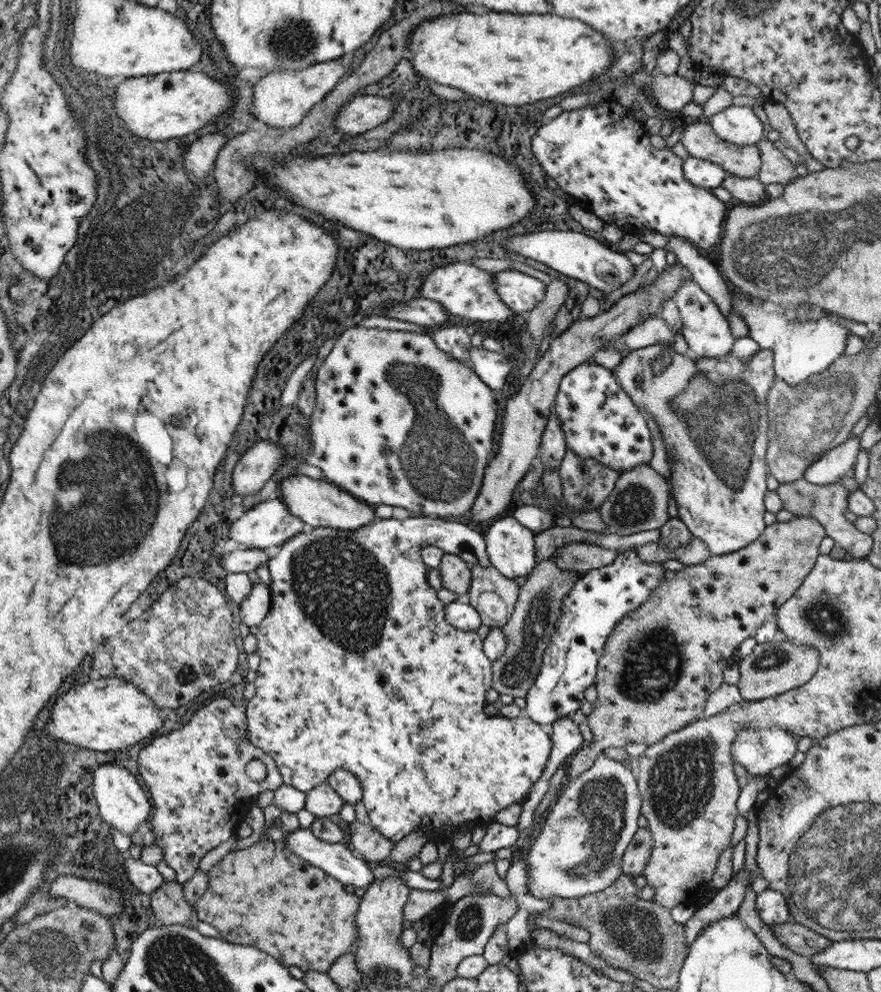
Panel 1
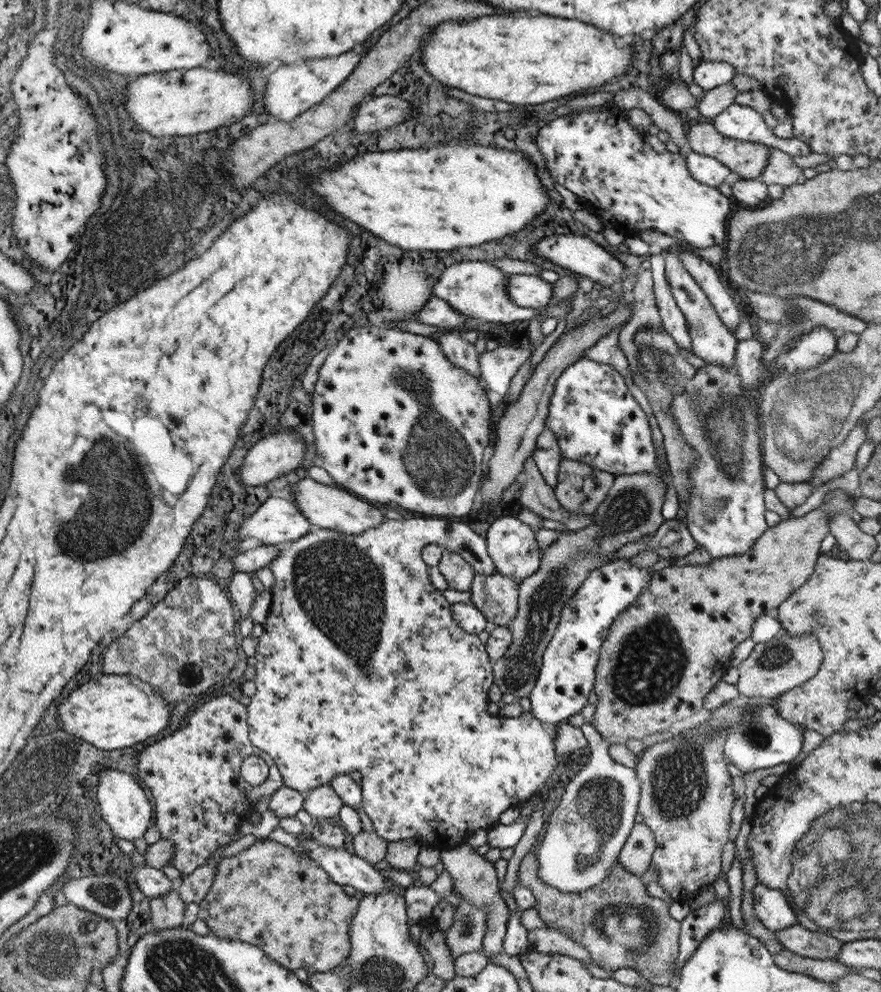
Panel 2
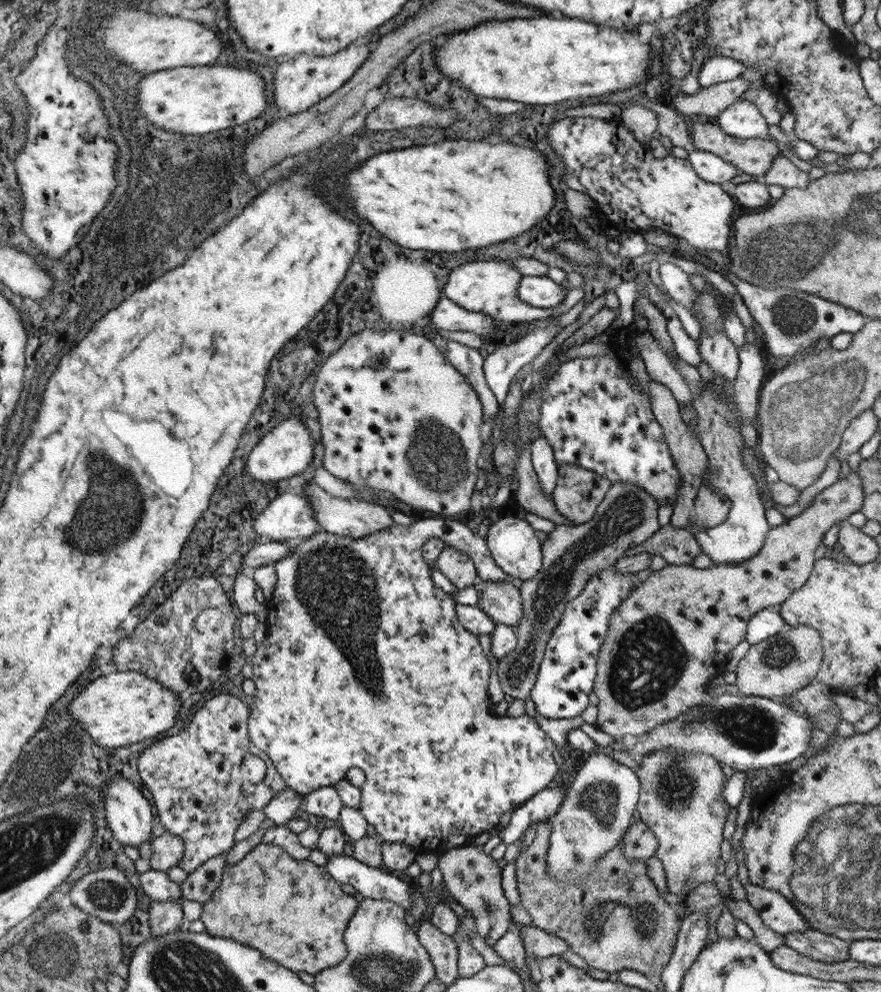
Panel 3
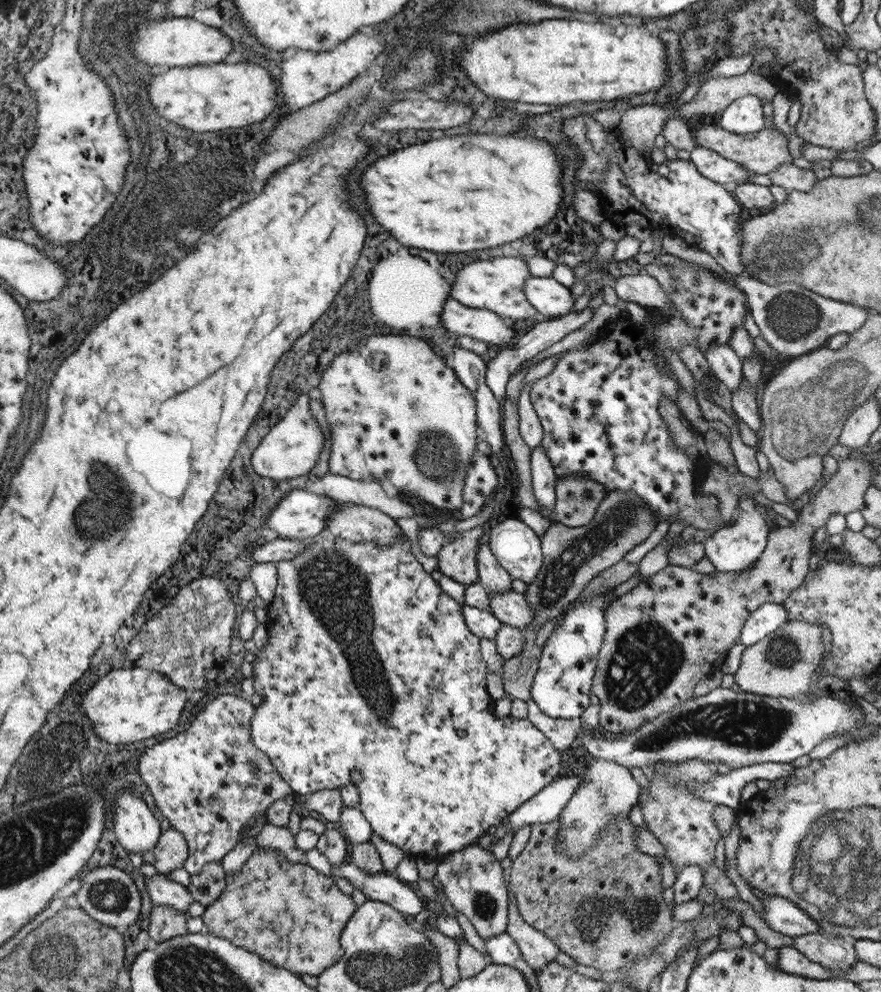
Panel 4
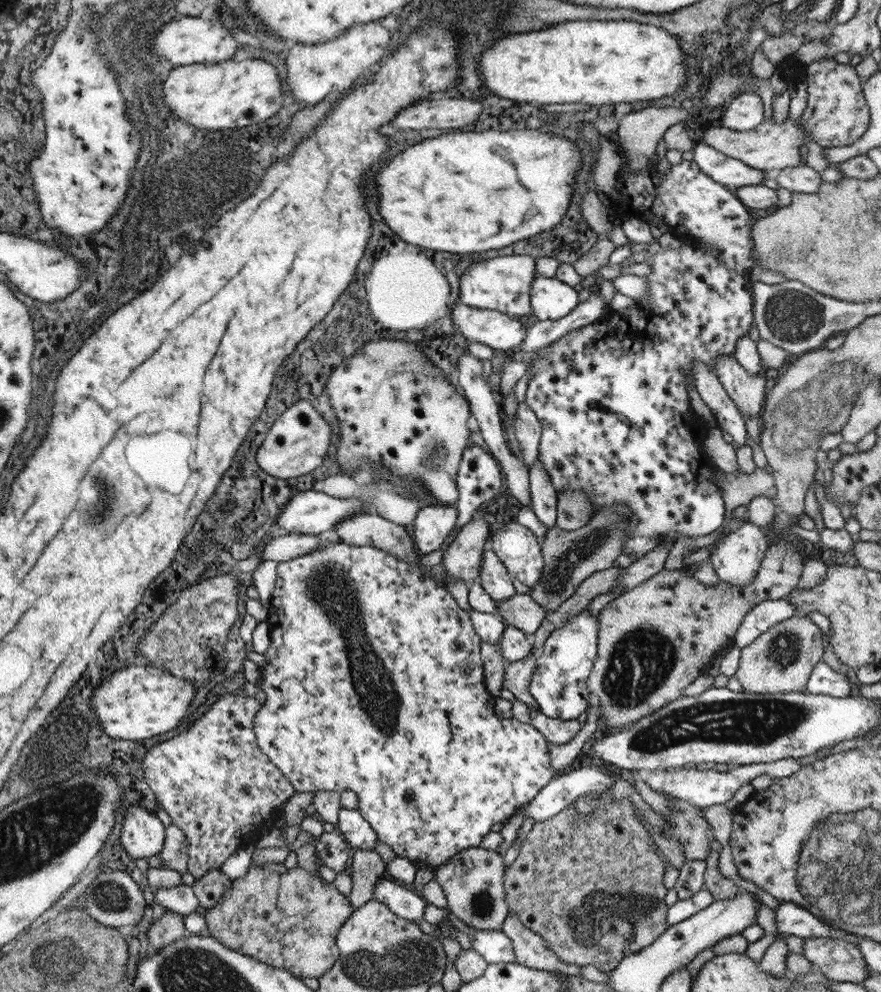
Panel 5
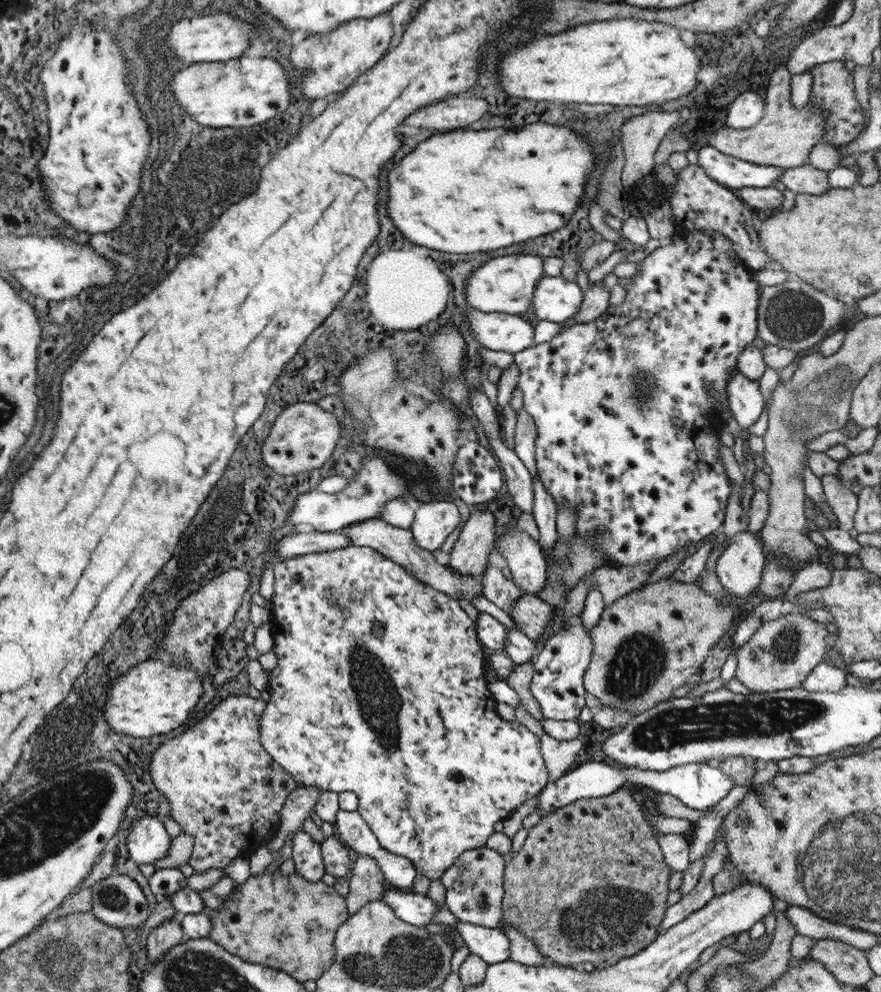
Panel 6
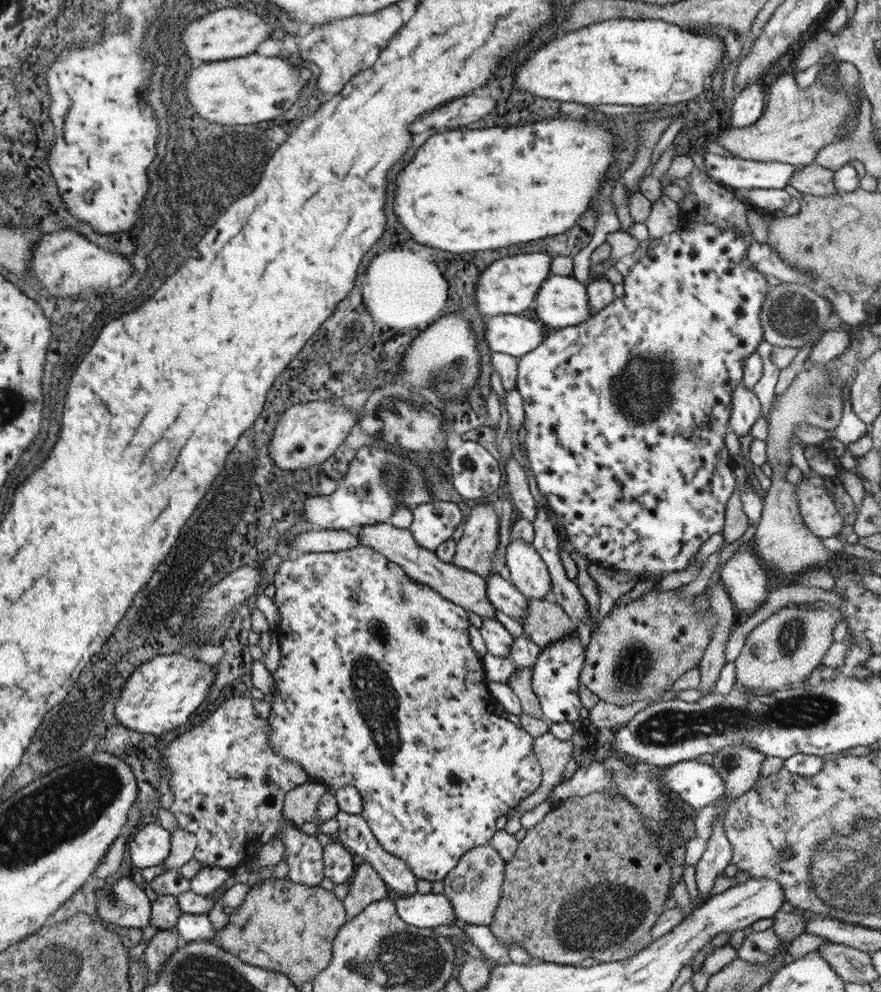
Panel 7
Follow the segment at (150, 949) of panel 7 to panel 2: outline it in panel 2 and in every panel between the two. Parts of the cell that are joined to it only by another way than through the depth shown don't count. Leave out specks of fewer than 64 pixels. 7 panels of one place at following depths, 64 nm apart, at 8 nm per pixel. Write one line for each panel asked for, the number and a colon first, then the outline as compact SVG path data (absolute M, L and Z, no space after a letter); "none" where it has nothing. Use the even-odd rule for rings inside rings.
2: M173 888L169 894L151 900L151 926L155 932L167 928L181 928L185 904L179 900L179 892Z
3: M151 902L149 930L155 936L179 932L183 926L183 908L177 902Z
4: M153 906L149 918L149 938L151 944L159 944L173 936L187 934L187 916L165 906Z
5: M163 912L147 930L147 944L149 944L149 954L157 954L163 946L189 936L189 932L183 926L183 916L177 916L173 912Z
6: M171 918L157 928L151 928L147 940L145 940L145 956L149 964L155 964L163 954L167 954L173 946L183 942L183 930L179 928L179 918Z

